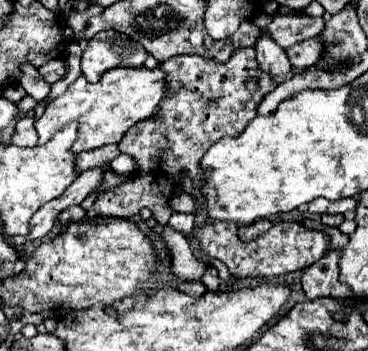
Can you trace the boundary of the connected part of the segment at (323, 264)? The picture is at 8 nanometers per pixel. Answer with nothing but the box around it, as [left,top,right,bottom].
[302,248,350,302]

